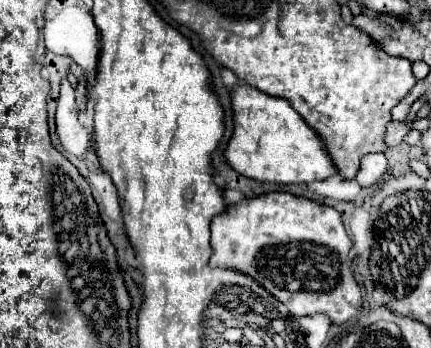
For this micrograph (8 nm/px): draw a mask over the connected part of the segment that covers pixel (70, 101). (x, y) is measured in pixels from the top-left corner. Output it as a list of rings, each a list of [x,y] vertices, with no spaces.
[[[68,79],[62,81],[62,89],[60,89],[60,99],[56,109],[56,133],[62,147],[76,157],[82,157],[90,147],[90,135],[78,121],[76,93]]]

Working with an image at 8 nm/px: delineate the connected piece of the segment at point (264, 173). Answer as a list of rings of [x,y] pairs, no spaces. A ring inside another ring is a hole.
[[[238,83],[232,87],[232,107],[234,135],[224,155],[240,175],[276,185],[308,185],[338,175],[322,137],[304,123],[286,99],[268,97],[250,85]]]

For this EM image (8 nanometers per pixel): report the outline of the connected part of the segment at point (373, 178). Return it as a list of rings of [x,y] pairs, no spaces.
[[[370,153],[370,155],[364,157],[364,163],[360,165],[356,179],[364,189],[372,189],[382,181],[386,169],[388,169],[386,157],[380,155],[380,153]]]

